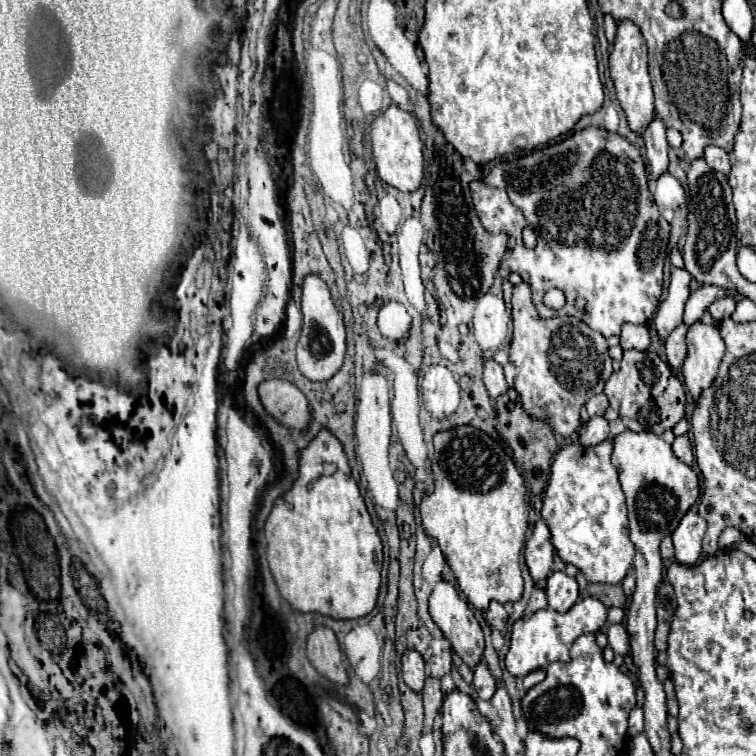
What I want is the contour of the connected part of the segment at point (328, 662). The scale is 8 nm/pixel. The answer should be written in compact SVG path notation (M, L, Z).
M316 625L306 641L306 655L310 663L322 673L326 679L336 683L346 683L348 675L342 665L342 651L338 639L332 629L324 625Z

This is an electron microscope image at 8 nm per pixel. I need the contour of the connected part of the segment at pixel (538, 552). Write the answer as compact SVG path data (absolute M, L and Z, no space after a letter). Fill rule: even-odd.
M540 519L536 521L532 537L528 539L524 549L524 559L534 583L542 583L550 575L552 557L554 557L554 547L550 543L550 531L544 519Z

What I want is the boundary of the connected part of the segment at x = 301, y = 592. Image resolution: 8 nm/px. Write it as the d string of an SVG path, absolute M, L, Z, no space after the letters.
M322 429L318 431L318 435L308 443L308 447L304 447L300 451L300 459L298 459L298 479L292 483L292 489L288 489L280 499L274 501L274 507L270 511L270 517L266 519L266 525L264 525L264 533L266 533L266 543L268 543L268 563L270 563L270 569L272 569L272 575L274 575L274 581L282 593L282 597L296 609L296 611L320 611L322 615L330 615L334 619L356 619L356 617L362 617L362 615L368 615L374 605L376 605L376 599L378 599L378 587L380 587L380 569L382 569L382 543L380 543L380 535L376 531L376 527L372 525L372 519L370 519L370 513L364 505L364 499L358 491L358 485L356 481L352 479L350 475L350 465L348 465L348 459L346 459L346 453L340 445L340 441L328 431L328 429Z

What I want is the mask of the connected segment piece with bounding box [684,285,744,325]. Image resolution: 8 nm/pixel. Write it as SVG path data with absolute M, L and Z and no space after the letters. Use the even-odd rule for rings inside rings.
M702 285L702 287L698 287L694 293L690 293L690 297L688 297L688 303L686 303L686 309L684 309L684 323L688 323L688 325L696 323L696 321L702 317L702 313L706 311L706 307L708 307L712 301L720 299L720 297L732 297L732 299L736 299L736 301L744 299L744 295L738 293L736 289Z

